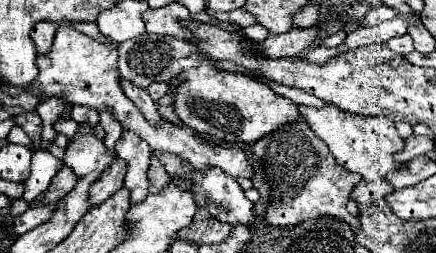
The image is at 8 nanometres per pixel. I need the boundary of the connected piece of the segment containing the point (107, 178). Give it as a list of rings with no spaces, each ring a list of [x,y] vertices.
[[[115,159],[115,163],[101,175],[101,179],[97,183],[93,183],[93,187],[89,191],[91,205],[103,203],[117,189],[121,189],[123,187],[123,175],[125,175],[125,171],[127,171],[127,165],[121,159]]]

